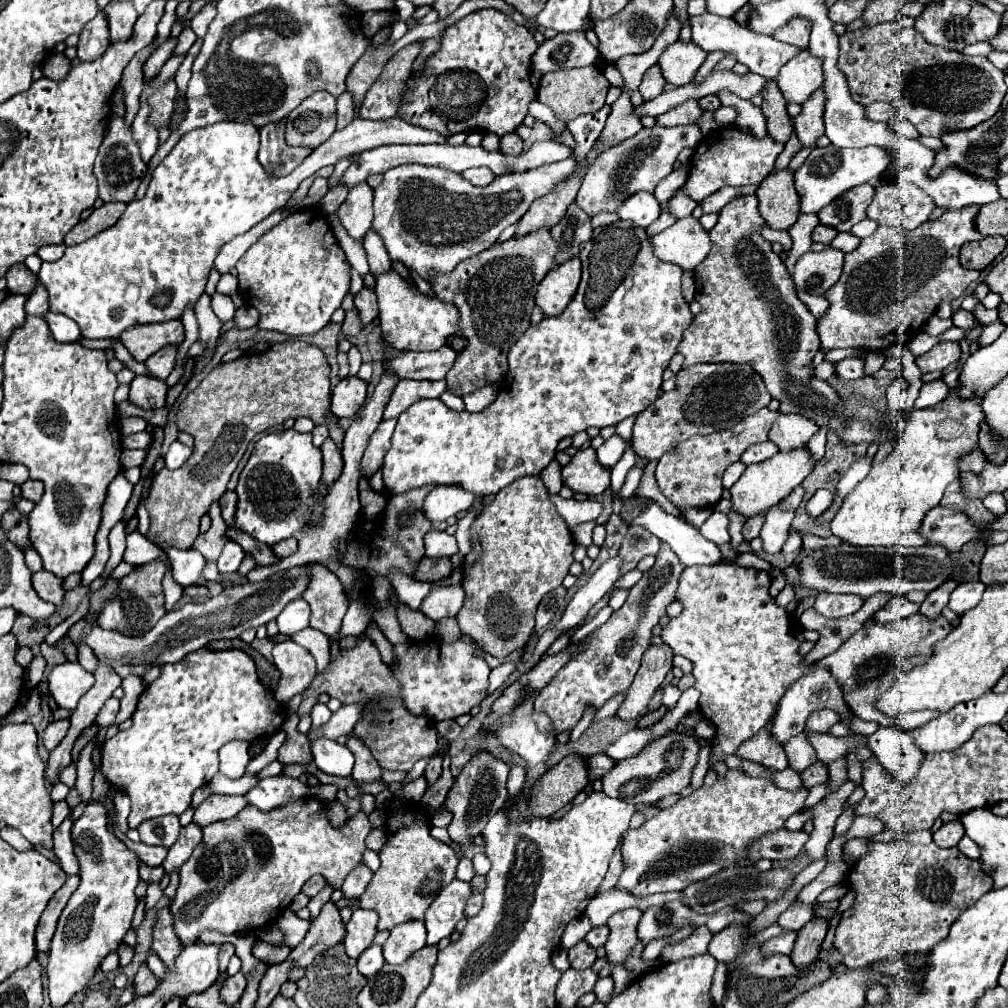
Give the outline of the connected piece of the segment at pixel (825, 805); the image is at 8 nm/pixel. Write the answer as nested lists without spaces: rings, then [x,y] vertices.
[[[849,781],[849,783],[841,785],[837,791],[829,793],[823,801],[819,801],[811,809],[815,829],[813,829],[811,837],[809,837],[809,841],[805,843],[805,853],[809,855],[811,861],[819,861],[819,859],[825,857],[825,847],[833,839],[835,821],[843,813],[843,801],[849,799],[853,789],[855,789],[855,783]]]

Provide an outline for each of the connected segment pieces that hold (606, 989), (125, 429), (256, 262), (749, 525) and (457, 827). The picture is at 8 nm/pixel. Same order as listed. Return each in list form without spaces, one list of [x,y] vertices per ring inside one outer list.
[[[613,977],[597,979],[597,983],[595,983],[595,987],[593,987],[593,993],[597,995],[597,999],[599,999],[603,1005],[607,1005],[607,1003],[611,1001],[613,991],[615,991],[615,981],[613,981]]]
[[[127,417],[127,419],[121,419],[121,433],[123,435],[129,435],[129,433],[139,433],[139,431],[145,431],[147,427],[147,421],[141,419],[141,417]]]
[[[319,207],[287,215],[277,227],[267,231],[255,245],[251,245],[251,249],[247,249],[235,267],[239,273],[240,294],[251,307],[259,311],[257,326],[287,335],[309,335],[323,329],[329,323],[333,311],[341,307],[351,283],[351,265]]]
[[[755,515],[755,517],[751,517],[751,519],[745,523],[745,527],[743,527],[743,539],[751,541],[751,539],[759,537],[759,531],[761,531],[763,521],[765,521],[763,515]]]
[[[481,745],[481,751],[469,759],[469,763],[463,767],[463,771],[455,777],[455,783],[447,795],[445,807],[453,813],[453,821],[447,827],[449,835],[453,841],[461,843],[463,851],[471,843],[469,839],[479,835],[485,823],[493,813],[497,813],[503,803],[509,799],[507,793],[507,775],[509,775],[509,765],[497,757],[493,757],[485,745]]]

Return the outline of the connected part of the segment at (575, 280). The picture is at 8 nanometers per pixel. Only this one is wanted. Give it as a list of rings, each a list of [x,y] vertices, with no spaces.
[[[579,257],[565,261],[563,265],[557,265],[547,273],[547,277],[541,281],[535,301],[537,307],[543,311],[545,317],[555,317],[567,309],[571,303],[573,293],[577,291],[581,281],[581,261]]]

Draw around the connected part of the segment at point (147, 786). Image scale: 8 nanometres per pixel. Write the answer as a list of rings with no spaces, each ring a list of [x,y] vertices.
[[[207,647],[199,649],[199,651],[193,651],[189,653],[187,657],[183,657],[183,661],[179,663],[167,663],[163,665],[163,671],[161,671],[161,677],[157,681],[153,681],[149,687],[145,687],[143,695],[139,697],[139,703],[137,703],[137,711],[133,713],[133,727],[127,729],[127,731],[119,731],[113,739],[107,739],[103,743],[103,753],[101,753],[101,773],[105,775],[105,779],[117,787],[121,793],[127,793],[129,799],[131,799],[131,815],[129,815],[129,827],[131,829],[137,829],[139,823],[147,821],[147,819],[153,819],[153,817],[161,817],[161,815],[167,815],[167,813],[175,813],[175,815],[181,815],[189,805],[191,805],[191,797],[195,793],[195,789],[207,785],[213,775],[217,773],[217,751],[229,743],[229,741],[253,741],[257,737],[271,737],[279,731],[279,727],[283,725],[283,717],[281,717],[281,703],[275,701],[273,693],[261,685],[259,677],[255,675],[255,661],[249,653],[241,651],[241,649],[229,649],[229,651],[209,651]]]

